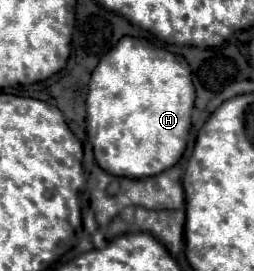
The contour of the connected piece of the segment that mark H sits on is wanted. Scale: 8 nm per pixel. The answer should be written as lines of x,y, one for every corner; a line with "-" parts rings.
123,37
95,67
87,93
87,134
99,167
127,179
147,179
173,167
187,145
195,89
181,55

